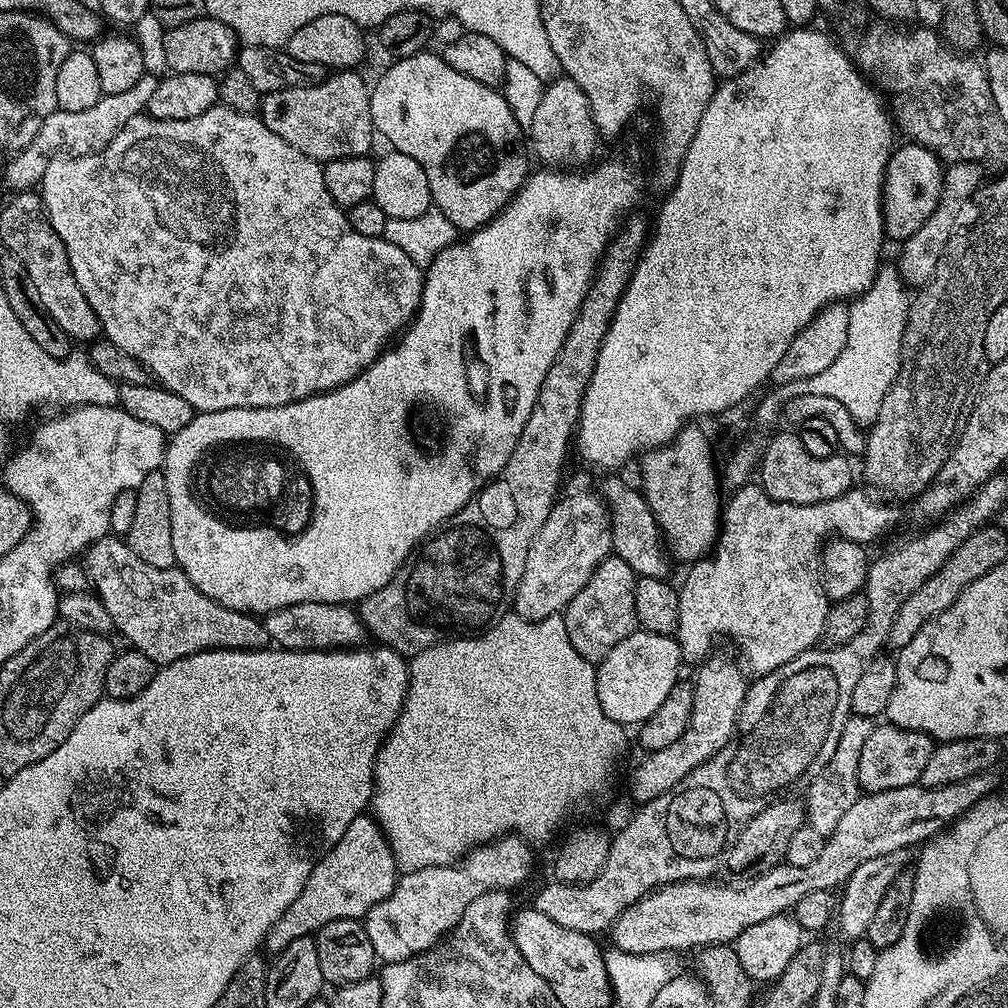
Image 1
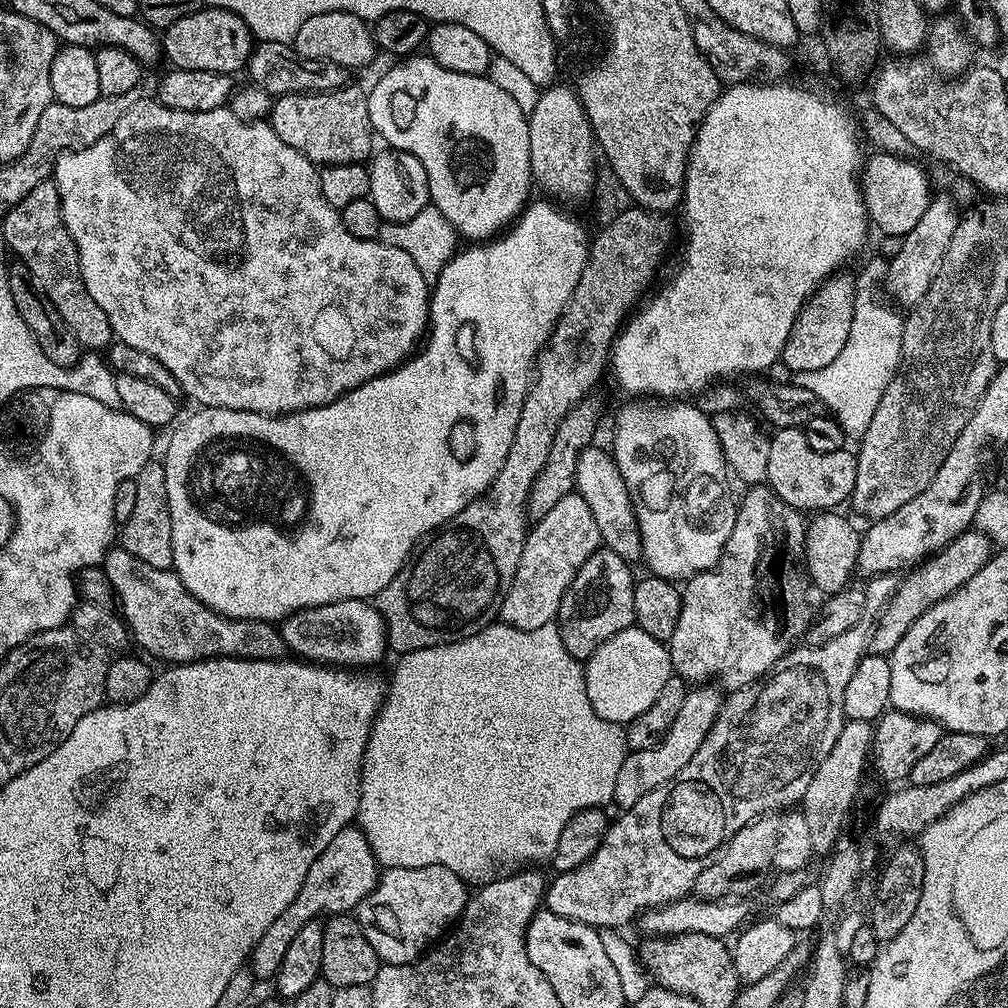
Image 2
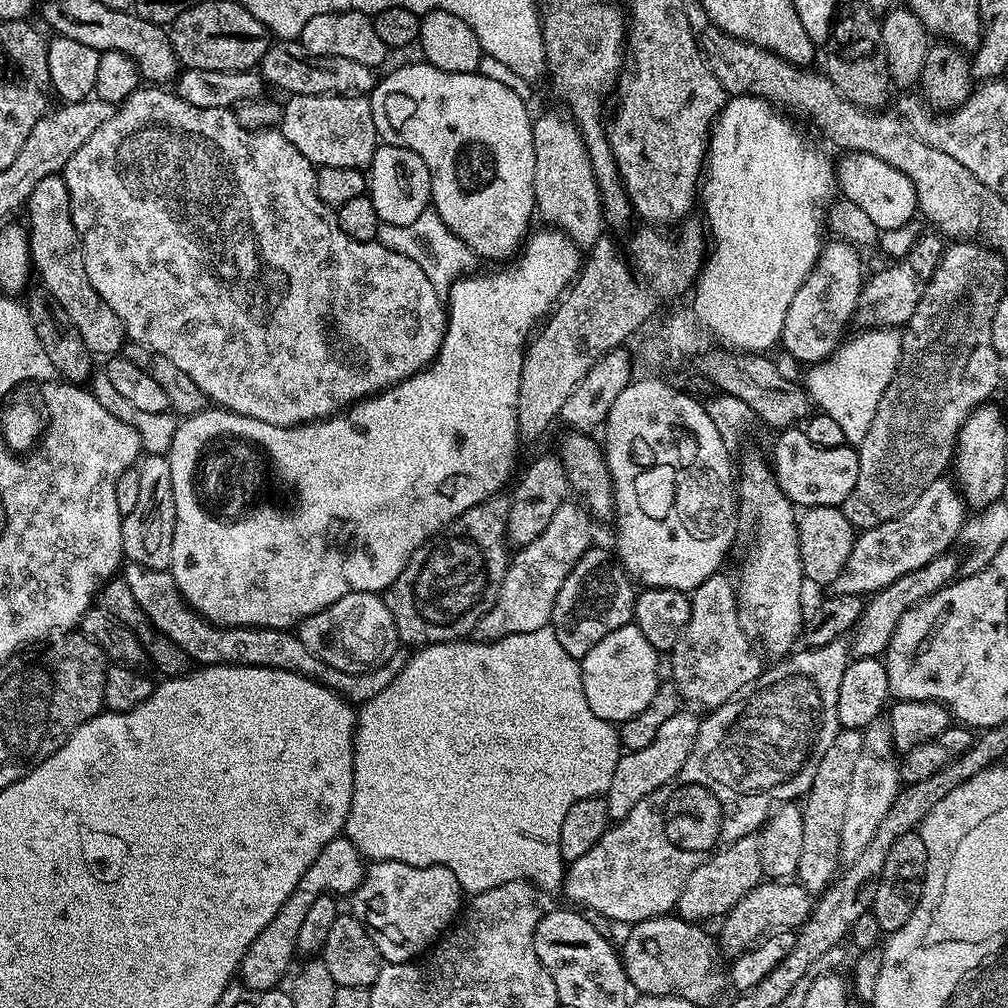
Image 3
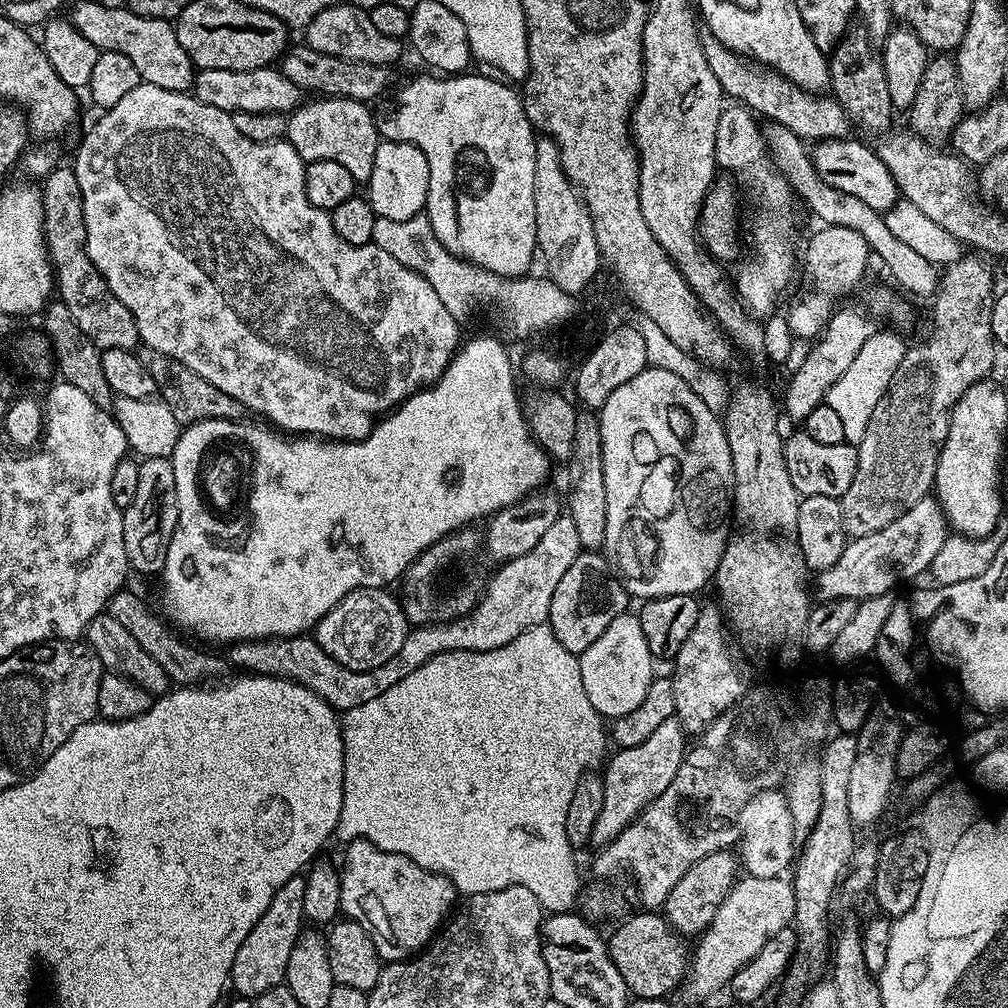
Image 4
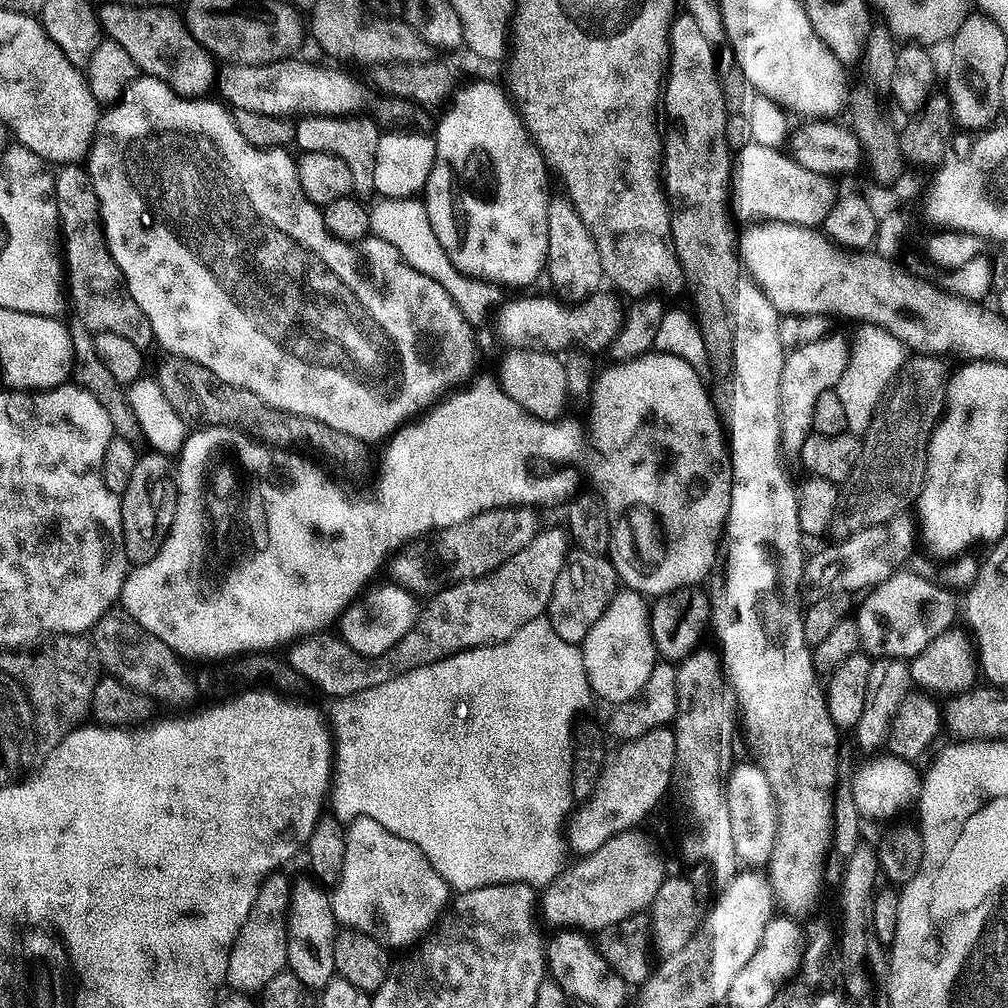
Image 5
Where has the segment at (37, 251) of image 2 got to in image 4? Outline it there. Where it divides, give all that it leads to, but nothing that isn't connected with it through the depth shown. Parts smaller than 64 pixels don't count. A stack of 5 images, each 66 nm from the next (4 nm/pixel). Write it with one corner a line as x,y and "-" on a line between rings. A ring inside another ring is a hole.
57,166
43,177
42,187
40,188
42,198
42,210
44,211
44,245
47,248
47,256
54,273
54,288
58,293
58,298
74,314
74,322
78,322
78,330
90,338
96,347
103,350
106,348
126,348
135,349
140,344
138,326
126,306
122,306
108,284
104,281
98,269
90,262
84,247
86,246
86,228
84,226
84,215
82,214
82,198
80,197
80,187
78,180
72,173
71,167

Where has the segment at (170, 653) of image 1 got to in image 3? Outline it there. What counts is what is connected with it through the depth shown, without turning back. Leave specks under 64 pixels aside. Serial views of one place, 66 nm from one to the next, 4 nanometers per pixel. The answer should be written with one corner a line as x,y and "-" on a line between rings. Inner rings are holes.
128,562
123,565
122,579
129,584
135,601
145,612
146,618
153,624
155,630
168,638
170,642
174,642
175,646
180,647
189,661
200,666
241,664
274,670
290,670
294,674
302,674
311,680
319,680
326,687
333,688
345,700
359,706
370,698
374,698
374,694
382,694
382,690
386,690
386,686
390,686
394,678
398,678
398,674
408,661
409,653
398,650
388,659
387,664
352,676
349,672
328,668
326,662
314,658
314,654
310,654
310,650
302,646
295,631
287,628
222,628
218,624
211,624
185,602
171,571
150,570
141,564

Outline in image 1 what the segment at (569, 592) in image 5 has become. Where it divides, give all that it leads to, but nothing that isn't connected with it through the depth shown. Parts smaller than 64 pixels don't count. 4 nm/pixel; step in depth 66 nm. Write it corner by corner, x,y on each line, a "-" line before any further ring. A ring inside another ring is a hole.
616,555
608,556
590,574
590,580
574,598
562,613
566,622
566,634
570,634
570,646
582,654
592,664
597,665
601,660
622,642
630,633
637,631
636,611
634,610
634,586
637,582
637,574
622,562
622,558

